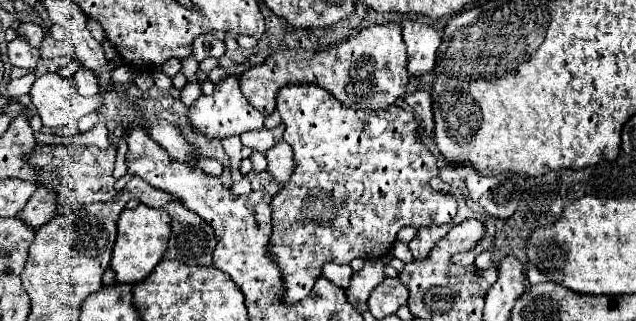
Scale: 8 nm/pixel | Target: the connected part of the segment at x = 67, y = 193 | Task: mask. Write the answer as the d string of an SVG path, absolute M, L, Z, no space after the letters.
M45 145L37 147L37 151L29 157L29 163L41 169L43 185L57 189L61 197L61 205L57 213L73 213L83 205L95 201L109 201L115 195L113 189L113 167L115 167L115 147L111 145L107 151L99 147L77 147L77 145Z

